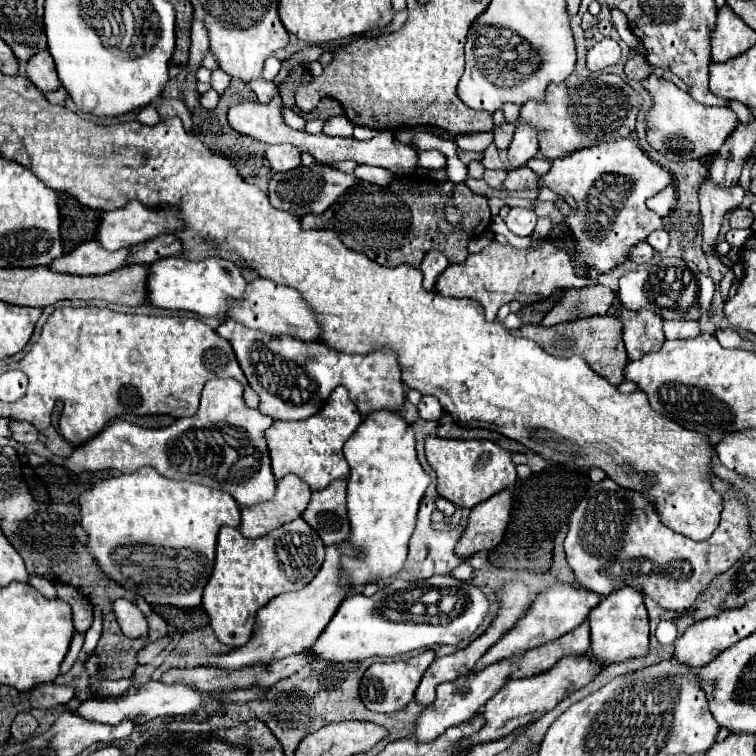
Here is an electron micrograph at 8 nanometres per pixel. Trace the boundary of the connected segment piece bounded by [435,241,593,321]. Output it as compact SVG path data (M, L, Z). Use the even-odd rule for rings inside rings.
M493 241L481 253L469 255L459 265L449 265L435 285L435 291L445 297L469 297L483 305L487 321L497 317L497 309L505 303L535 303L549 297L555 289L575 289L593 285L587 277L577 277L571 255L557 249L551 241L545 241L539 249L517 249L513 245L501 245Z

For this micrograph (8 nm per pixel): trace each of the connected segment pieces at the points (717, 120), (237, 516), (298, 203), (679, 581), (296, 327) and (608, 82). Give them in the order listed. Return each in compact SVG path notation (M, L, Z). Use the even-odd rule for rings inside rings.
M649 75L641 79L641 85L649 91L653 105L647 111L647 139L653 145L655 151L667 155L667 153L679 153L677 161L689 161L689 159L701 159L707 157L707 153L717 153L723 145L723 141L729 137L729 133L737 125L737 115L729 107L709 107L703 103L697 103L689 93L681 91L675 83Z
M141 467L135 473L95 483L79 497L79 507L83 515L83 529L89 533L89 551L99 561L99 567L113 581L137 591L151 605L199 607L203 587L207 585L215 565L219 529L223 525L241 525L241 509L229 493L199 483L167 479L153 467Z
M311 165L311 167L297 167L285 173L273 173L269 181L269 193L271 193L271 205L281 211L289 211L297 217L303 217L307 213L323 213L323 209L329 209L339 195L343 195L349 187L353 187L357 179L353 175L347 175L339 169L333 169L329 165Z
M715 477L713 487L723 495L725 509L713 537L701 543L665 527L655 507L637 491L621 489L611 479L589 487L585 499L569 519L569 533L565 537L565 553L575 571L575 581L601 597L625 585L641 587L663 609L687 613L709 581L725 573L751 547L745 505L735 497L729 483Z
M257 277L253 281L249 281L247 289L243 293L243 299L233 301L227 315L233 317L239 323L251 327L251 329L259 329L259 331L265 331L265 333L271 333L271 335L289 333L289 335L299 337L303 341L319 339L319 323L315 321L315 313L303 301L301 293L297 293L291 287L273 283L271 279Z
M573 73L561 85L551 85L547 91L547 101L527 101L521 107L517 121L505 121L493 127L493 143L499 151L507 149L513 141L517 123L529 123L539 133L539 149L545 159L559 159L575 149L585 149L603 141L619 141L635 129L635 117L641 97L619 77L611 73L599 73L597 77L583 77Z

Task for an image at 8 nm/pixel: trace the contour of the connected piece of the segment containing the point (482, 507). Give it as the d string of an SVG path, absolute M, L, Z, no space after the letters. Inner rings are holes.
M511 491L497 493L495 497L475 505L469 515L469 525L457 543L461 557L471 557L483 549L493 549L501 543L511 519L513 495Z

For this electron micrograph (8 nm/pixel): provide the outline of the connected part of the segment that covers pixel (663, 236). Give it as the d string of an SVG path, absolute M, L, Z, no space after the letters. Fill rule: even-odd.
M655 229L649 237L647 237L647 243L655 249L655 251L665 251L667 245L669 245L669 235L665 229Z

